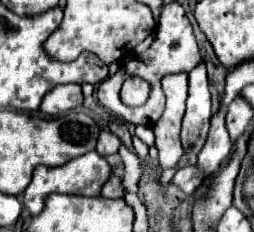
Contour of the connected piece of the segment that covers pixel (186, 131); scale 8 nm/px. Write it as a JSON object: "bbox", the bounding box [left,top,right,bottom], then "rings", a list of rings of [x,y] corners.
{"bbox":[181,60,211,152],"rings":[[[201,60],[189,72],[189,98],[187,112],[181,128],[181,144],[185,152],[199,152],[207,140],[211,118],[211,94],[207,84],[205,62]]]}

